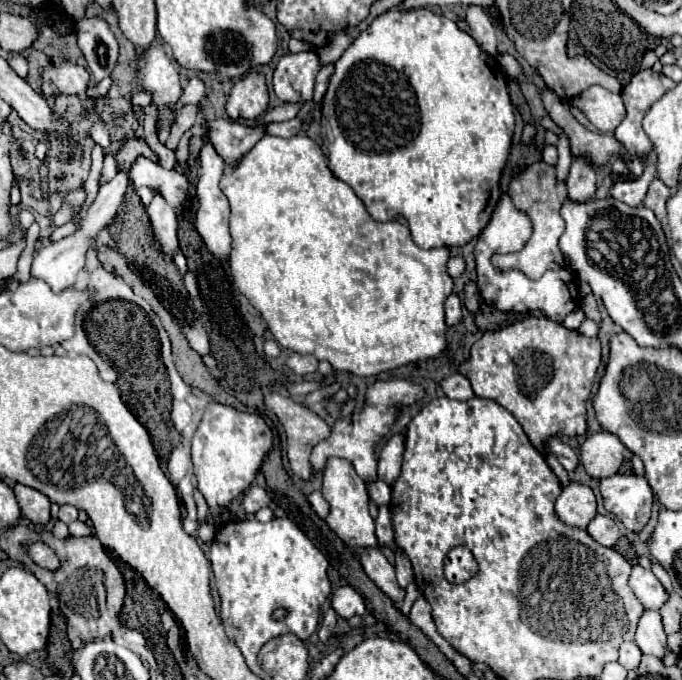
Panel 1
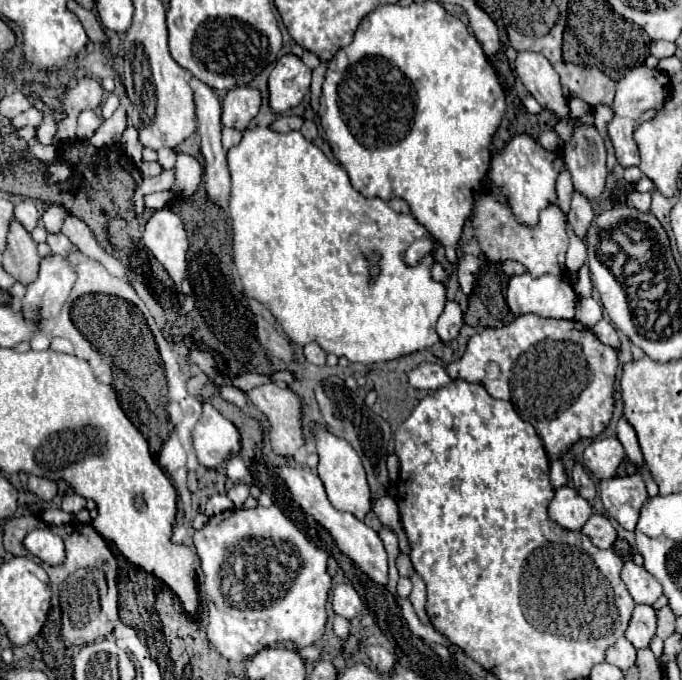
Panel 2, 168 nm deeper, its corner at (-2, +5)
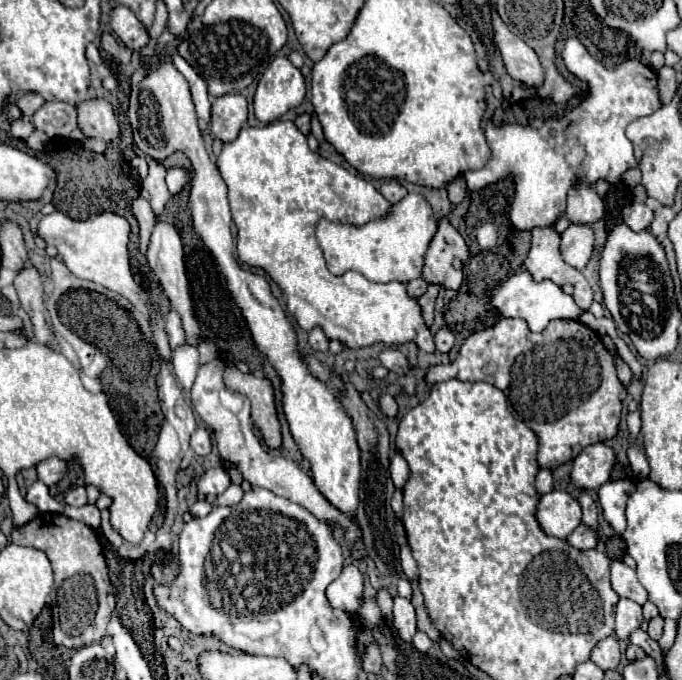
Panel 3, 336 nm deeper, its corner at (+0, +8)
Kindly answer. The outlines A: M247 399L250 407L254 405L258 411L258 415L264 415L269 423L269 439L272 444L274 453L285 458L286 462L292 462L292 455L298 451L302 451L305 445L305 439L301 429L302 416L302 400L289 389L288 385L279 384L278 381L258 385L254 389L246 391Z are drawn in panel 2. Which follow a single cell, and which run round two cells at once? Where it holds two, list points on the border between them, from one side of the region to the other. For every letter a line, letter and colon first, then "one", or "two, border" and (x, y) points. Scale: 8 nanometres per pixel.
A: one

